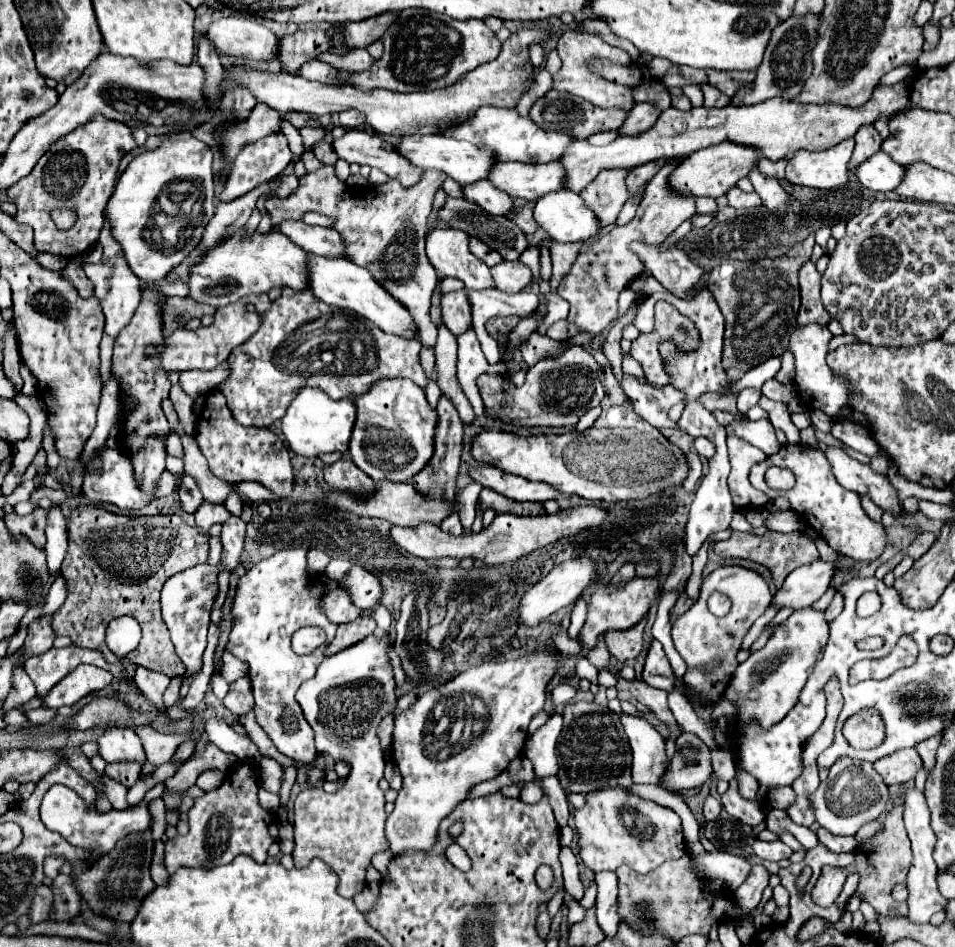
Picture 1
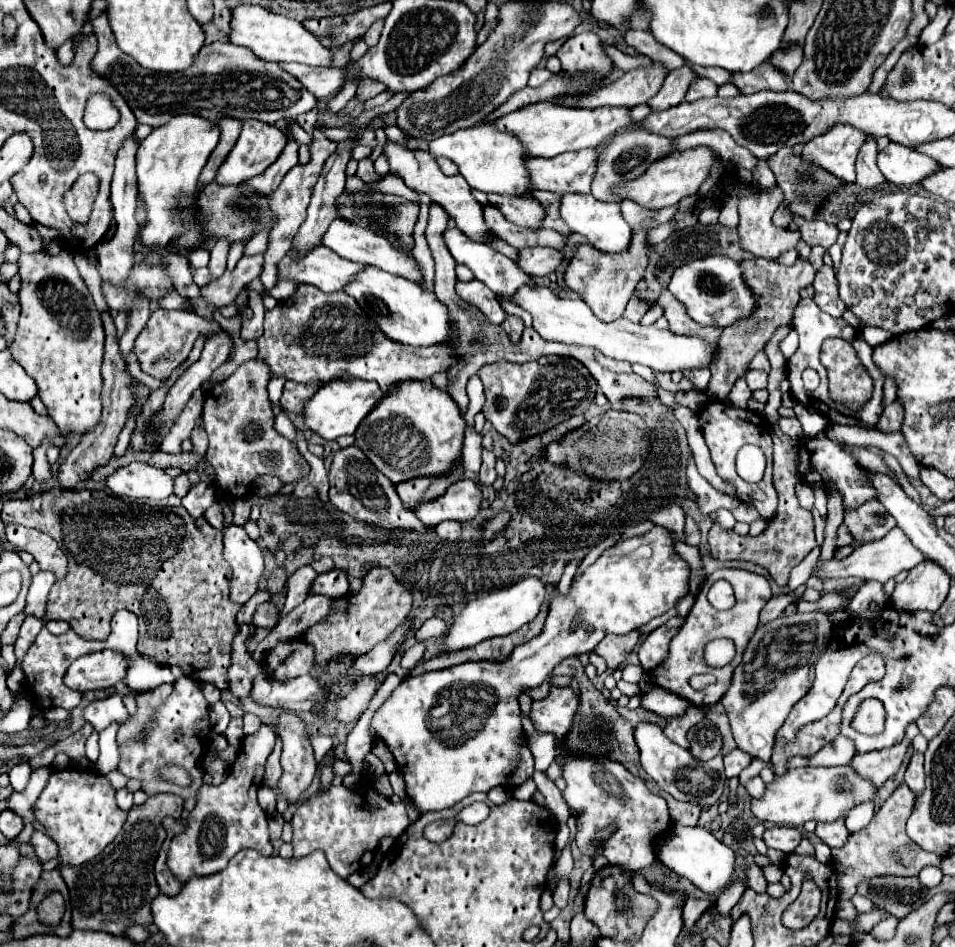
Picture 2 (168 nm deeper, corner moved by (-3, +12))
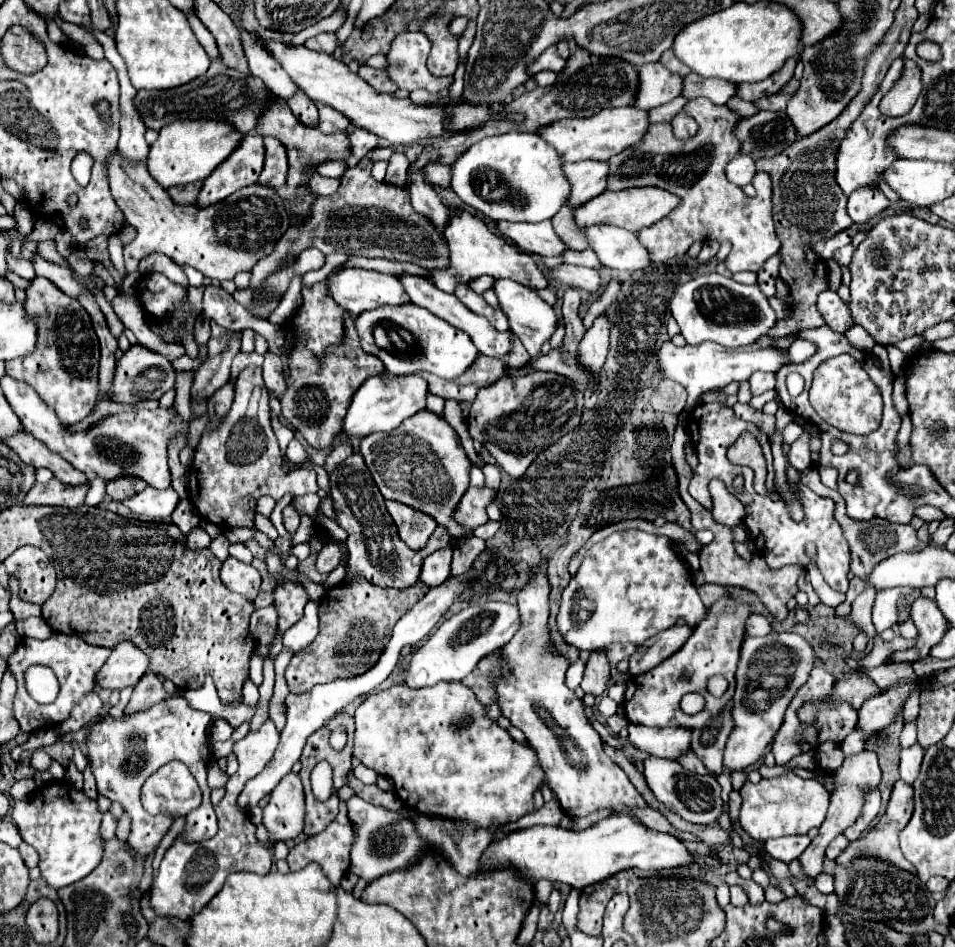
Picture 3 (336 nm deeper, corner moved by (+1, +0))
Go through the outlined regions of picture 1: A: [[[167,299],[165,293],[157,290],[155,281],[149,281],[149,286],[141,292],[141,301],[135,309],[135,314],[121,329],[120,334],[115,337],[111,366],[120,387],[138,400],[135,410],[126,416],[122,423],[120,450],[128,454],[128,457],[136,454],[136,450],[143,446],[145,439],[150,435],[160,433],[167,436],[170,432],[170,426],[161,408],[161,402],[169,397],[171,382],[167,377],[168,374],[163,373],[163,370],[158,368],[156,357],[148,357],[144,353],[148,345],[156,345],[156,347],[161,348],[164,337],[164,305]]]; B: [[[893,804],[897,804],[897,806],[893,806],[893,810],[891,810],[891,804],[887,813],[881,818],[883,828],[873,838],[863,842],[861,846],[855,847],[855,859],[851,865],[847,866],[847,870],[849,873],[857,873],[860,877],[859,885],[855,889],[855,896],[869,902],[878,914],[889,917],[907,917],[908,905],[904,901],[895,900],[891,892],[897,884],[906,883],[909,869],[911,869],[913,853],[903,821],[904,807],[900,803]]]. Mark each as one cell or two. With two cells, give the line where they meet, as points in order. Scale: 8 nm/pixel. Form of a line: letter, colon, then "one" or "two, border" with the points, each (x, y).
A: one
B: one

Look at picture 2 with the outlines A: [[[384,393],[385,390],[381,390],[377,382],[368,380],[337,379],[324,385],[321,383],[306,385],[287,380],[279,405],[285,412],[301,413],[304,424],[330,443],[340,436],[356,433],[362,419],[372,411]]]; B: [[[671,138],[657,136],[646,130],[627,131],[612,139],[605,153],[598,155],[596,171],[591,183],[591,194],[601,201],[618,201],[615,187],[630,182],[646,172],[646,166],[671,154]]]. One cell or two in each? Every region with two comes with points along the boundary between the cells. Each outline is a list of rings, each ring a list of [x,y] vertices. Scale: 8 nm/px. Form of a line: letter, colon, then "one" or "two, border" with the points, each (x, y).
A: two, border (321, 385), (301, 405), (301, 412)
B: one

